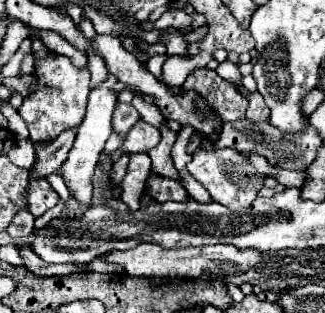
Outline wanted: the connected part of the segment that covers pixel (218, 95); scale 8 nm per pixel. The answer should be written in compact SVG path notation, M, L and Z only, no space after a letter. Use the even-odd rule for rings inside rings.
M206 67L191 73L183 85L185 89L199 91L223 117L223 121L243 119L247 111L247 99L237 91L237 87L217 75L217 71Z

